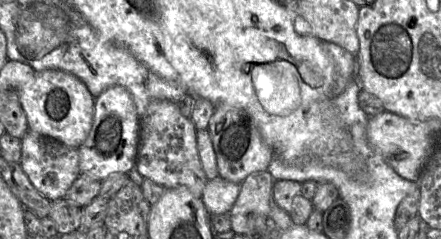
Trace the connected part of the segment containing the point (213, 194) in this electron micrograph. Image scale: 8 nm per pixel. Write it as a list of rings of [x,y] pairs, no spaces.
[[[220,176],[207,180],[202,200],[210,215],[229,213],[240,190],[240,184],[225,180]]]

